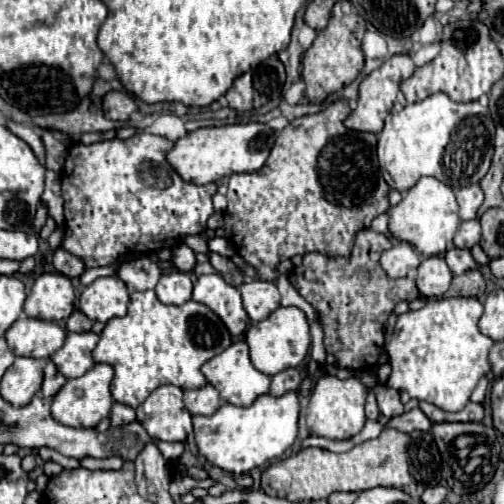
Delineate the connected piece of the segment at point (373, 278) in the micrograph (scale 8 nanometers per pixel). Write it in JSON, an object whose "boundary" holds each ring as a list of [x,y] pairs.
{"boundary":[[[371,229],[359,231],[353,253],[349,259],[345,257],[327,257],[323,253],[307,253],[303,257],[301,267],[297,267],[291,275],[289,281],[291,285],[299,291],[299,295],[313,305],[313,309],[319,315],[319,321],[325,331],[325,349],[329,355],[335,357],[335,367],[337,369],[351,369],[351,371],[369,371],[363,367],[373,367],[383,351],[385,345],[385,321],[393,313],[393,307],[401,301],[413,301],[419,297],[417,285],[413,279],[387,279],[383,275],[383,269],[379,267],[379,255],[391,247],[391,241],[387,235],[375,233]]]}

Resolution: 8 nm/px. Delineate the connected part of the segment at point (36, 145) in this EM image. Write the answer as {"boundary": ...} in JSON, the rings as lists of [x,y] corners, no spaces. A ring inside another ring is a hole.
{"boundary":[[[7,121],[7,127],[11,129],[11,133],[15,133],[19,139],[23,139],[31,151],[35,153],[35,157],[39,159],[39,163],[45,163],[45,147],[43,147],[43,141],[41,137],[27,125],[21,125],[21,123],[15,123],[15,121]]]}

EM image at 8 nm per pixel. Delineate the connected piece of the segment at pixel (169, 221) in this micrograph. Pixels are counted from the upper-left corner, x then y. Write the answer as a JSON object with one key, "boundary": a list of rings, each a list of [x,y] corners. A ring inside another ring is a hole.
{"boundary":[[[137,133],[129,139],[111,139],[91,145],[83,145],[75,139],[69,145],[61,173],[65,199],[65,239],[61,247],[79,257],[85,269],[111,265],[125,253],[155,253],[167,243],[177,243],[187,235],[201,235],[205,231],[207,219],[213,213],[211,197],[217,191],[217,185],[207,183],[197,187],[193,183],[185,183],[165,159],[171,147],[173,143],[169,139],[151,133]]]}

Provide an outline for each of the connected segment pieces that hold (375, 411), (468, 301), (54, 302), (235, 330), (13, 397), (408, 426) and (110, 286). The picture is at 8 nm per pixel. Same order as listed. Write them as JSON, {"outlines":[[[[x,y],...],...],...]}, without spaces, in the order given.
{"outlines":[[[[370,391],[368,393],[369,395],[365,404],[365,414],[367,418],[377,420],[380,415],[380,411],[377,405],[376,397],[373,392]]],[[[475,297],[431,299],[423,309],[399,315],[395,331],[385,345],[393,369],[387,387],[395,387],[403,403],[419,399],[443,411],[461,411],[479,379],[491,369],[489,349],[493,339],[477,329],[481,315],[483,303]]],[[[41,273],[27,299],[25,299],[25,315],[33,319],[45,321],[65,321],[73,313],[75,289],[67,275],[61,273]]],[[[201,275],[193,287],[193,301],[215,311],[233,337],[245,333],[249,317],[243,309],[241,295],[221,275]]],[[[15,357],[13,365],[1,377],[1,397],[13,407],[27,405],[43,383],[45,359]]],[[[419,407],[403,413],[403,415],[397,415],[389,421],[389,427],[397,429],[397,431],[403,431],[403,433],[411,433],[413,429],[417,431],[429,431],[431,429],[431,421],[427,419],[427,415],[423,411],[419,411]]],[[[99,277],[79,297],[79,309],[93,321],[109,321],[127,313],[129,293],[119,277]]]]}

